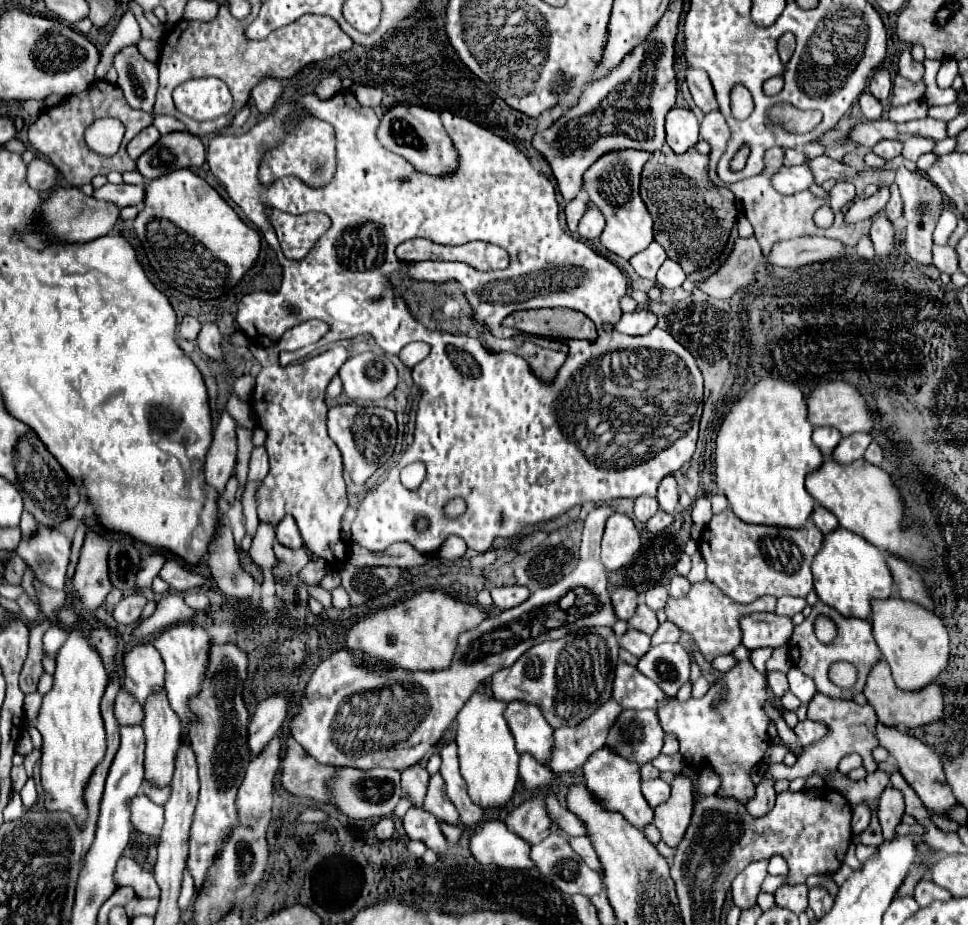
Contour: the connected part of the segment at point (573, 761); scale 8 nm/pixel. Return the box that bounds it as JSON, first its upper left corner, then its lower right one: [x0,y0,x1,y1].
[549,699,623,773]

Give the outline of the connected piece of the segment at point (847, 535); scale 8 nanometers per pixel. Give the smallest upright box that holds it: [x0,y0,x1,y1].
[811,527,891,619]

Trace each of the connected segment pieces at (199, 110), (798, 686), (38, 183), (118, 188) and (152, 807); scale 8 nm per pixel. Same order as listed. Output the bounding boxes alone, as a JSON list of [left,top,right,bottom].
[[173,77,233,121],[787,665,815,705],[27,159,57,191],[93,183,143,207],[127,793,163,837]]

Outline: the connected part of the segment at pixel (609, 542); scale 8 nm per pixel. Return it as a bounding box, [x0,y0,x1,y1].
[601,513,641,571]

